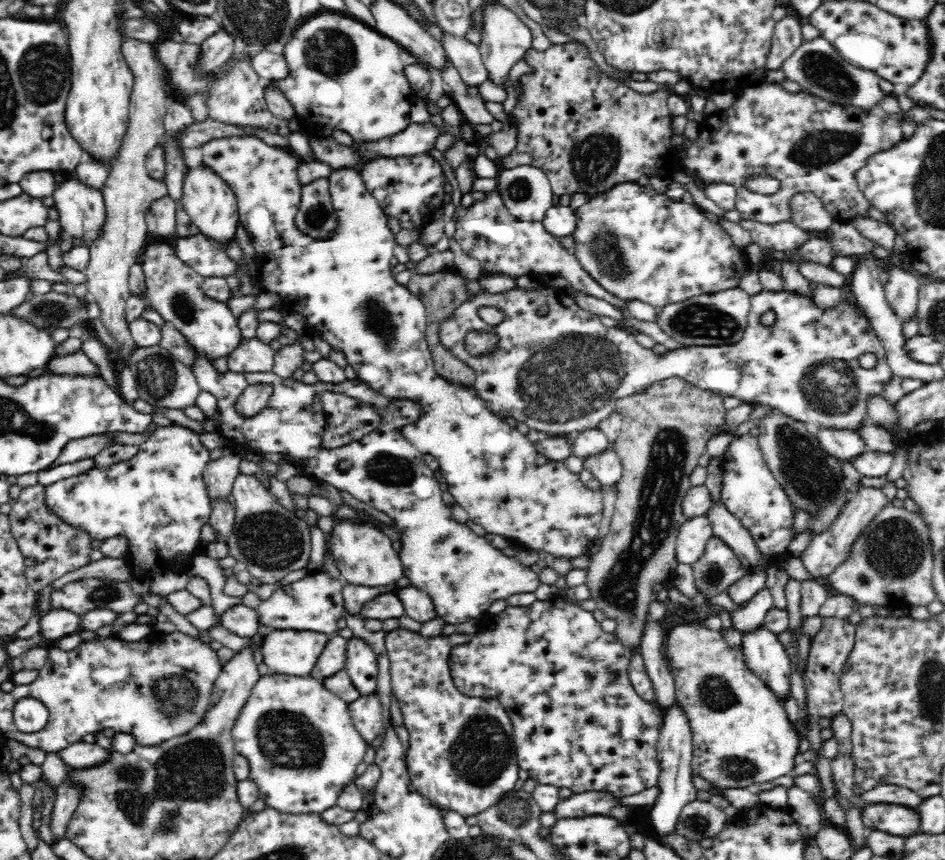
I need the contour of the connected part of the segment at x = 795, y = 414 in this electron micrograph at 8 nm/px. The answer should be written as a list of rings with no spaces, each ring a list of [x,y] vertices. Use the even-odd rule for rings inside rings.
[[[517,287],[512,290],[496,294],[488,293],[488,291],[484,290],[480,291],[479,294],[472,294],[469,299],[466,299],[462,304],[460,304],[460,306],[457,306],[452,311],[452,314],[448,315],[448,318],[445,318],[442,321],[442,324],[439,326],[438,336],[440,344],[444,346],[451,356],[455,356],[458,360],[467,364],[473,369],[473,372],[476,373],[474,390],[478,392],[480,398],[484,400],[487,407],[490,408],[490,411],[492,411],[496,417],[504,420],[507,418],[514,418],[514,420],[518,423],[526,424],[526,426],[530,429],[546,432],[546,434],[550,436],[564,436],[566,434],[575,435],[584,430],[596,428],[601,421],[604,421],[608,416],[610,416],[610,414],[616,412],[616,401],[621,398],[638,394],[639,392],[642,392],[642,390],[646,390],[646,388],[652,386],[654,382],[664,380],[668,377],[680,377],[702,390],[709,390],[722,396],[733,396],[739,398],[744,403],[755,405],[766,404],[766,406],[771,406],[772,409],[791,416],[791,418],[794,418],[801,423],[812,423],[820,430],[834,429],[853,431],[858,424],[864,424],[865,421],[869,420],[865,400],[868,398],[868,395],[882,394],[883,388],[887,386],[888,381],[894,374],[887,363],[886,349],[883,347],[880,339],[876,336],[876,333],[870,326],[868,319],[862,315],[862,313],[858,314],[856,305],[846,301],[846,299],[842,299],[842,302],[840,302],[838,306],[832,306],[832,308],[820,308],[819,306],[816,306],[812,297],[810,298],[808,296],[800,295],[796,296],[795,294],[790,294],[785,291],[770,292],[763,289],[760,293],[754,294],[750,297],[750,312],[748,313],[748,316],[748,326],[745,328],[742,338],[736,342],[736,344],[720,346],[717,343],[713,343],[707,344],[706,346],[685,346],[674,350],[668,350],[668,352],[658,355],[655,354],[652,349],[642,347],[634,338],[635,334],[633,331],[621,328],[620,326],[608,328],[605,325],[602,325],[599,315],[595,315],[594,313],[580,308],[578,303],[576,303],[576,299],[568,295],[565,289],[548,287],[524,290]],[[542,305],[546,305],[548,307],[547,313],[544,316],[540,316],[540,313],[538,313],[538,310]],[[481,306],[494,306],[494,308],[498,308],[498,310],[501,310],[502,314],[504,314],[504,319],[495,327],[488,325],[478,315],[478,309]],[[766,310],[774,310],[776,311],[776,315],[778,315],[778,322],[776,322],[776,326],[772,326],[772,328],[762,326],[759,321],[762,313],[766,312]],[[470,331],[486,331],[498,335],[498,346],[496,346],[496,350],[492,350],[490,354],[484,354],[484,356],[472,356],[466,350],[465,344],[463,343],[464,335]],[[868,352],[870,352],[870,354],[876,354],[877,362],[874,368],[864,369],[860,363],[858,363],[858,358],[860,358],[862,354],[868,354]]]

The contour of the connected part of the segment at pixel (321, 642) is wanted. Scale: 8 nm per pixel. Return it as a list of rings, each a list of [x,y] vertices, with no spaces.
[[[269,630],[262,640],[263,663],[275,674],[310,676],[330,636],[308,630]]]

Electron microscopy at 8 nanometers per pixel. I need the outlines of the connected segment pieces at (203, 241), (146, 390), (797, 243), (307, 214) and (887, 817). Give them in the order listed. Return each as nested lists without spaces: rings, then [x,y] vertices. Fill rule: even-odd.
[[[201,232],[196,235],[179,237],[176,242],[177,257],[188,265],[197,274],[206,277],[226,277],[227,275],[237,274],[239,270],[238,265],[226,255],[226,246],[218,244],[215,240],[204,236]]]
[[[158,345],[137,347],[129,356],[126,365],[132,371],[138,389],[139,398],[158,408],[182,410],[196,405],[201,392],[200,385],[192,373],[192,368],[184,366],[168,350]]]
[[[742,219],[739,224],[744,230],[750,232],[752,242],[759,248],[769,248],[778,252],[796,250],[813,237],[812,231],[804,231],[792,222],[764,224]]]
[[[322,178],[304,184],[301,190],[296,227],[316,240],[330,238],[339,223],[328,189],[329,180]]]
[[[868,804],[862,807],[862,821],[868,830],[904,836],[920,833],[920,815],[915,809],[897,804]]]

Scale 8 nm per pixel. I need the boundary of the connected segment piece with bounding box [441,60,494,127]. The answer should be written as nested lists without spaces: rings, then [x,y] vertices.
[[[450,60],[441,74],[445,86],[452,91],[452,101],[464,120],[473,127],[478,124],[492,124],[494,117],[486,111],[479,87],[466,86]]]

